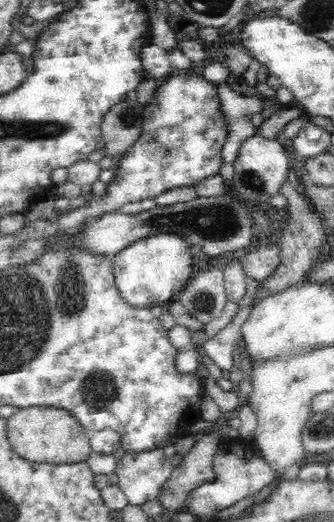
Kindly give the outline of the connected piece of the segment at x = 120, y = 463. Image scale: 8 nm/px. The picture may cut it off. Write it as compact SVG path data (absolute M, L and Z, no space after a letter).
M152 449L152 451L126 452L125 455L117 461L115 472L118 476L117 486L124 492L127 502L130 505L141 506L146 501L157 499L169 480L175 466L172 459L163 453L162 449Z

